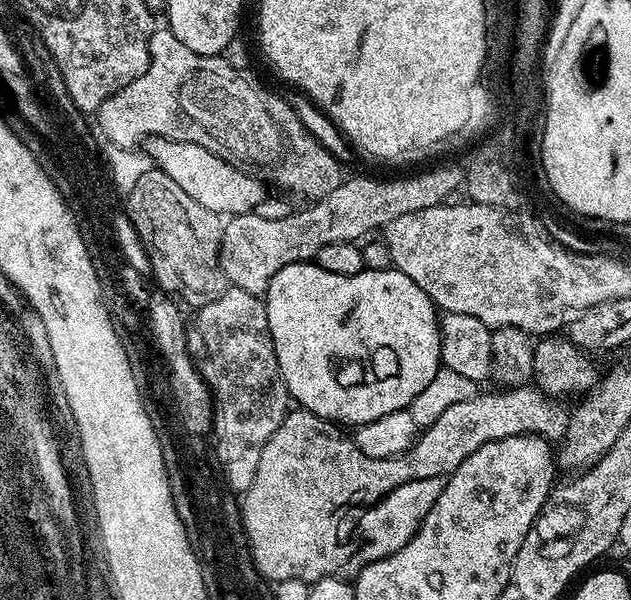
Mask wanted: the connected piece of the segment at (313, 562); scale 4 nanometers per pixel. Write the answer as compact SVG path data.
M534 386L504 388L496 391L496 393L496 396L494 396L491 392L480 391L476 396L465 402L457 402L457 406L449 406L449 410L445 410L445 414L441 414L441 418L437 418L437 422L433 422L418 433L417 442L412 444L408 451L404 452L402 456L391 456L388 460L378 460L377 458L369 458L369 454L361 454L361 450L355 445L354 439L348 433L346 436L343 433L346 431L332 421L306 410L288 411L287 417L281 422L281 426L277 426L277 434L273 434L273 438L269 438L269 442L261 450L261 458L257 463L257 474L253 477L253 486L249 486L249 490L242 493L241 496L241 500L243 500L241 528L245 534L247 531L245 544L250 549L251 559L255 562L256 570L268 582L278 582L280 580L314 582L326 576L354 578L359 575L362 568L377 562L381 558L389 558L389 554L397 554L397 550L401 550L405 546L405 542L409 542L413 538L413 534L417 534L421 522L429 514L433 502L437 502L441 490L445 490L449 478L453 478L457 466L461 466L461 462L465 458L469 458L469 454L473 454L473 450L481 450L481 446L485 446L485 442L497 442L501 438L509 438L510 436L541 436L548 442L559 442L566 436L569 408L568 405L563 405L564 401L562 399L548 396L547 393Z

